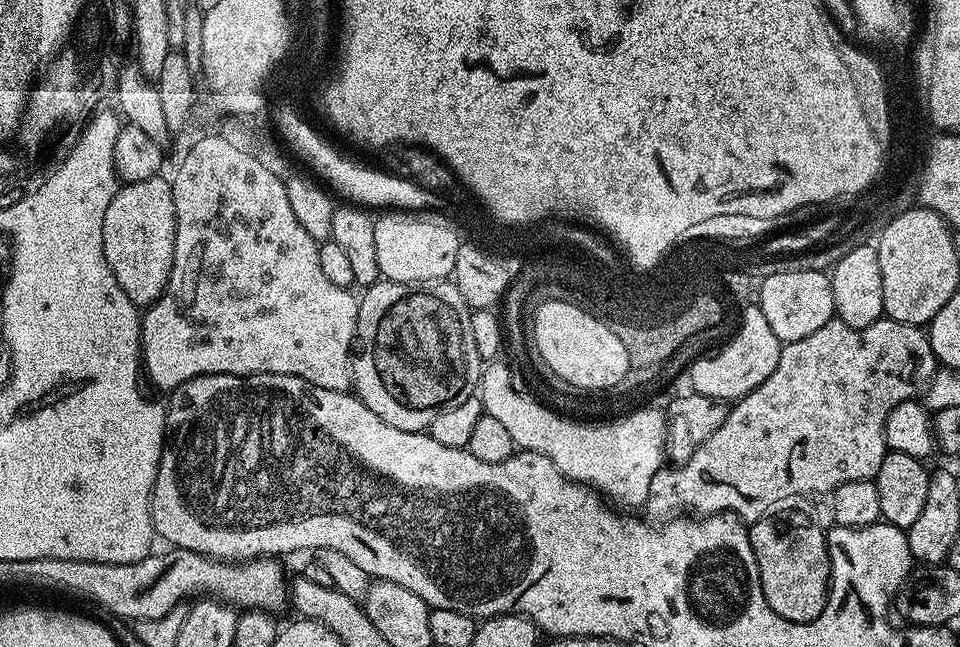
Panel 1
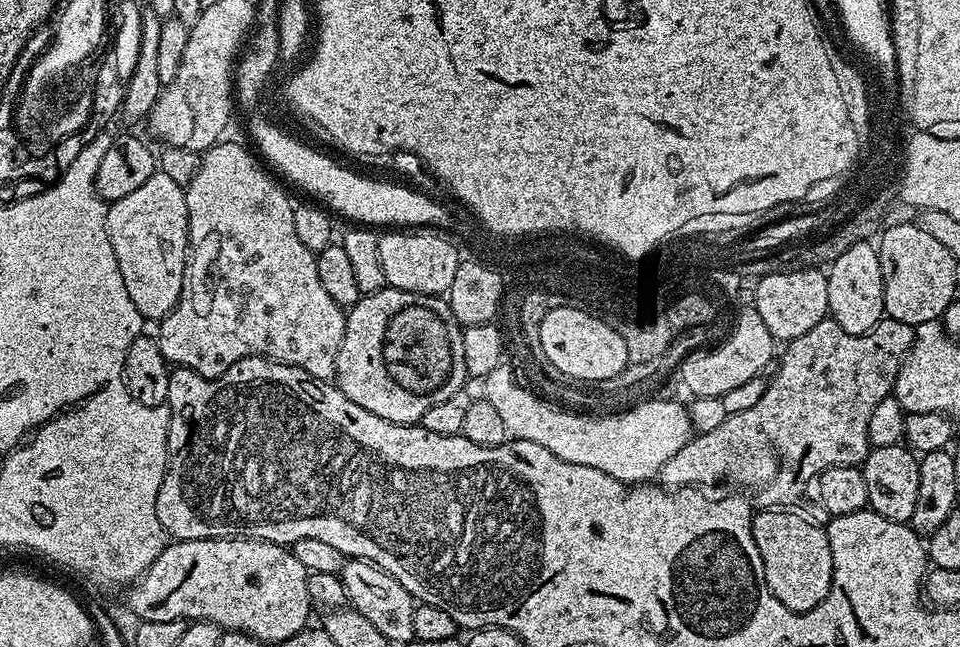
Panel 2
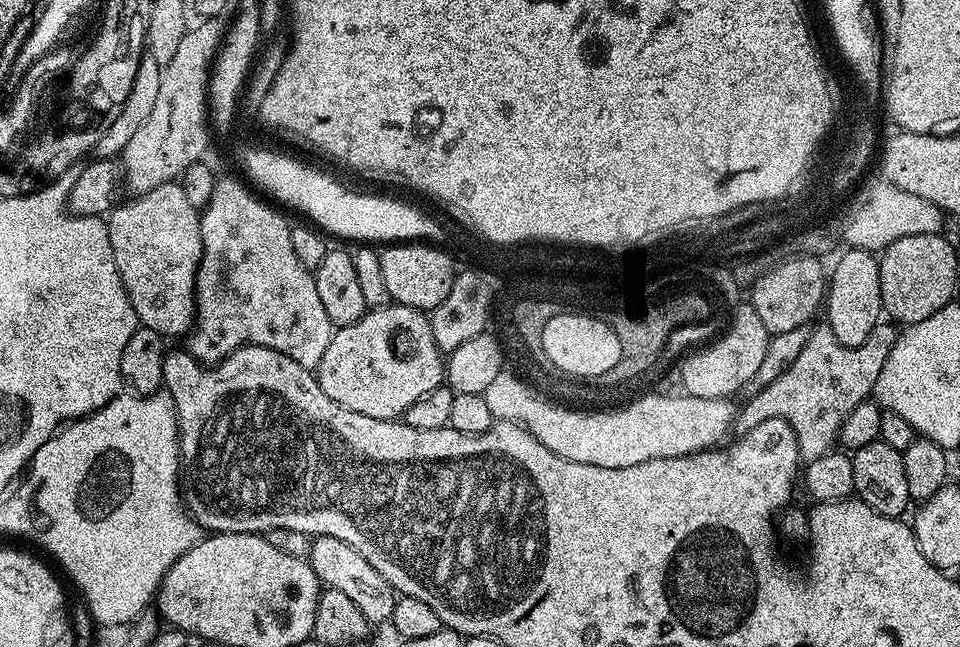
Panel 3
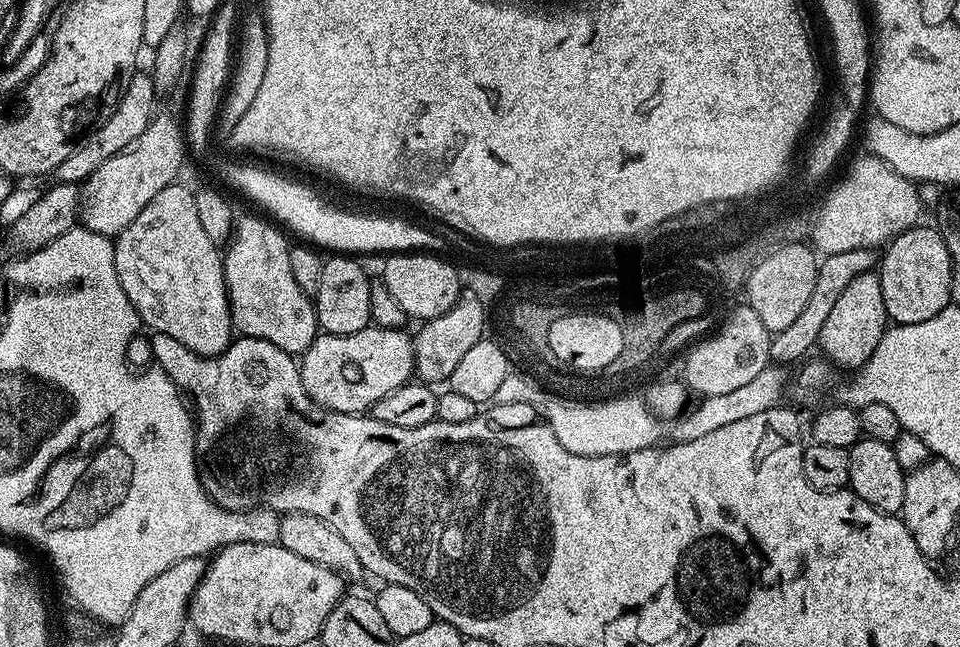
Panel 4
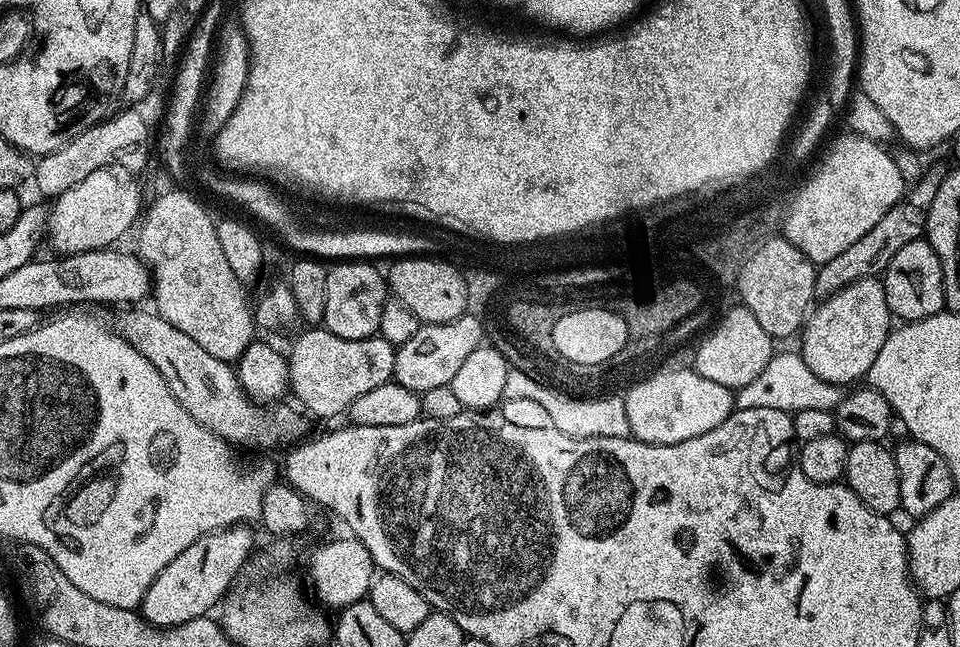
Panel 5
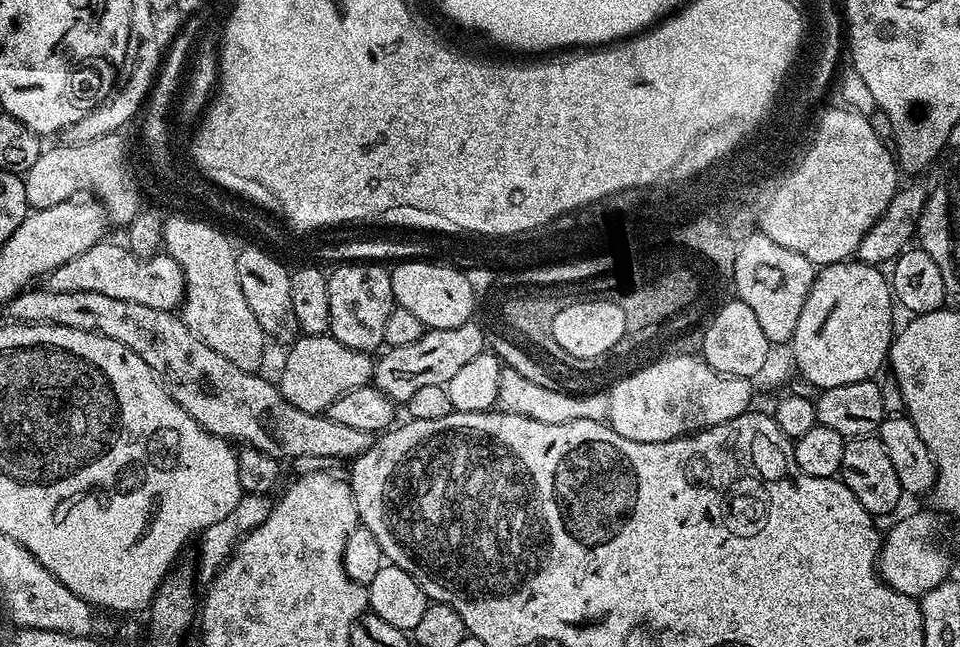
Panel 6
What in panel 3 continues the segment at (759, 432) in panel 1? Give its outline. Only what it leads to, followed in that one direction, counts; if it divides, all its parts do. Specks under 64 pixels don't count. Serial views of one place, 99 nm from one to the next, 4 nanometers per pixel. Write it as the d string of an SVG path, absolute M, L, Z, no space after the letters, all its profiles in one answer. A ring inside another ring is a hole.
M881 322L862 342L862 346L842 346L834 338L834 330L826 326L812 328L808 333L806 346L802 346L798 359L790 365L790 370L782 378L774 378L770 386L755 393L748 405L738 412L738 424L747 430L766 422L770 418L782 418L794 430L800 447L801 461L809 462L822 458L822 454L837 447L842 430L842 422L854 410L875 393L878 374L886 366L886 358L894 346L898 328L895 323Z

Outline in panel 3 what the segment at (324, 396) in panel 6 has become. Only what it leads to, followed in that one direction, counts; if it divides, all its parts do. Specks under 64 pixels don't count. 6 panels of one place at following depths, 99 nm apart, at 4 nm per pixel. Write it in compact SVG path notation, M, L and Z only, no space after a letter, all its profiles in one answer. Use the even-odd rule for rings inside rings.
M389 302L382 308L374 308L365 312L362 318L358 318L358 322L347 324L345 328L336 328L330 338L330 346L326 346L326 354L322 354L322 362L314 369L316 380L322 386L322 390L326 394L330 394L330 398L334 398L334 402L338 402L338 406L346 406L346 410L354 410L354 414L366 414L370 418L378 418L379 420L394 420L403 417L405 410L422 399L426 394L430 394L430 390L441 387L446 380L446 356L441 352L438 342L434 342L434 330L432 329L432 321L427 311L411 308L405 304Z

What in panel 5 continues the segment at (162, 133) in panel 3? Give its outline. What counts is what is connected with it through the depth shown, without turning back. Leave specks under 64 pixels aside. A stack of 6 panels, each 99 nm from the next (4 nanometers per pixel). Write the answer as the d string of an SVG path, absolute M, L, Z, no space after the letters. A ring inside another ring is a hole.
M115 167L99 168L87 178L82 178L78 186L70 186L61 196L55 197L48 214L47 243L57 248L57 253L71 254L74 252L94 252L98 248L111 249L115 240L120 240L142 216L142 188L131 175L117 170Z

